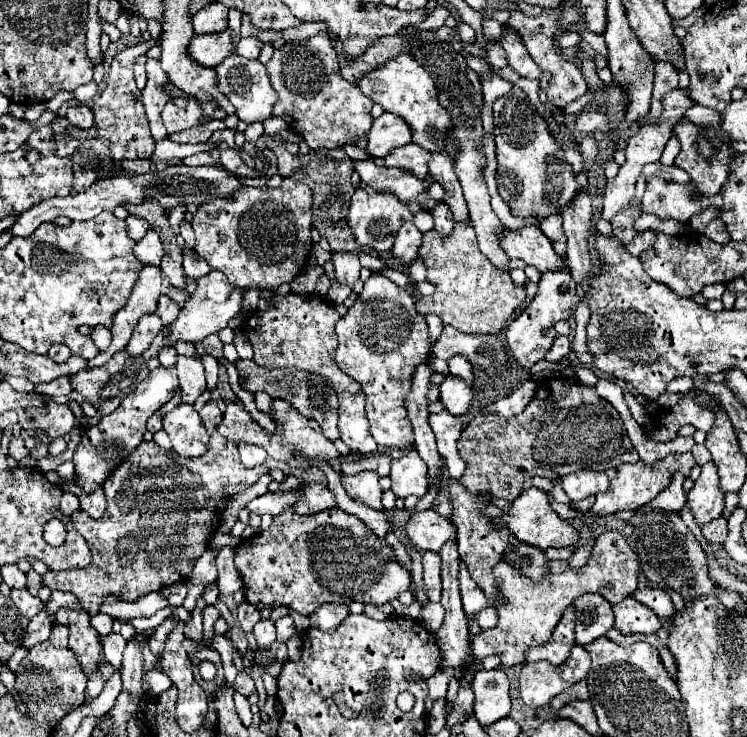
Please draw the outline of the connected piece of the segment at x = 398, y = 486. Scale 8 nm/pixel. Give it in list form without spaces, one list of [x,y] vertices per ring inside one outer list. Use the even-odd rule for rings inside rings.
[[[416,450],[392,462],[390,478],[392,478],[392,492],[398,498],[406,496],[422,498],[428,494],[428,468],[424,460],[420,460]]]

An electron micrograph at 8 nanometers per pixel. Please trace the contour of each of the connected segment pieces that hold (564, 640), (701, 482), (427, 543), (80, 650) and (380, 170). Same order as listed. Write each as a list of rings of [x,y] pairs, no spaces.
[[[568,606],[564,610],[564,616],[560,618],[560,624],[556,624],[548,644],[528,648],[526,652],[526,664],[546,660],[550,664],[562,664],[570,650],[574,646],[574,608]]]
[[[706,462],[702,466],[702,474],[688,494],[688,504],[698,524],[708,524],[714,518],[722,516],[724,492],[720,492],[720,478],[712,462]]]
[[[428,508],[424,512],[414,512],[406,524],[406,534],[414,546],[420,550],[440,552],[440,548],[456,536],[456,526],[440,516],[436,510]]]
[[[60,608],[54,614],[58,624],[68,626],[70,630],[70,648],[78,656],[78,662],[86,676],[90,676],[100,660],[100,644],[98,644],[98,632],[90,626],[90,614],[84,610],[70,610]]]
[[[374,160],[356,162],[356,174],[374,190],[388,190],[396,194],[400,202],[412,202],[416,196],[430,188],[434,182],[432,176],[424,176],[424,180],[418,180],[414,172],[404,172],[404,168],[388,168],[388,166],[376,166]]]

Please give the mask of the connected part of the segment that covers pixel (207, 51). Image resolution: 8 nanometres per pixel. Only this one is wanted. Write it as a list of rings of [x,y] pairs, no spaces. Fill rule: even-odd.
[[[226,28],[224,32],[212,34],[212,36],[198,36],[194,34],[190,46],[188,46],[188,54],[202,66],[218,66],[228,54],[232,54],[232,30]]]

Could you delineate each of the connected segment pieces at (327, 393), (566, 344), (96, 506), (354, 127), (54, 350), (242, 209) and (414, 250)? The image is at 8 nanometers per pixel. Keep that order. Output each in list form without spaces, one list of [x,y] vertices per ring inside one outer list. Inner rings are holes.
[[[238,360],[236,366],[238,366],[238,372],[248,378],[248,386],[246,386],[248,390],[266,392],[272,398],[288,400],[292,404],[292,408],[296,408],[300,414],[304,414],[310,420],[316,420],[328,440],[336,442],[340,438],[340,432],[338,432],[340,400],[338,400],[336,392],[332,392],[332,388],[328,388],[328,384],[324,384],[324,380],[320,380],[320,376],[316,376],[314,372],[300,372],[300,370],[292,370],[292,368],[266,370],[262,366],[258,366],[254,360]]]
[[[558,336],[558,340],[554,340],[552,350],[546,354],[544,360],[548,362],[558,362],[562,356],[570,354],[570,338],[568,336]]]
[[[66,484],[61,485],[61,488],[66,492],[72,492],[80,498],[80,504],[82,504],[82,510],[88,512],[92,518],[100,518],[106,510],[106,498],[104,498],[104,492],[100,488],[96,488],[96,492],[90,492],[86,494],[79,486]]]
[[[320,32],[306,40],[284,42],[274,50],[266,64],[272,88],[278,94],[278,102],[272,108],[272,116],[288,122],[288,126],[302,136],[310,148],[338,148],[344,144],[356,144],[372,126],[372,100],[360,92],[360,88],[342,78],[338,56],[328,40],[328,34]]]
[[[54,344],[54,346],[48,350],[48,356],[50,356],[52,360],[56,360],[56,362],[66,362],[68,356],[70,356],[70,350],[68,350],[68,346],[64,346],[64,344]]]
[[[284,178],[278,188],[242,188],[230,198],[216,198],[208,204],[198,206],[198,212],[192,218],[192,226],[196,232],[194,250],[202,256],[212,270],[220,270],[232,286],[238,288],[266,288],[276,290],[284,282],[292,282],[300,268],[306,266],[310,258],[312,240],[312,192],[310,188],[294,178]]]
[[[404,222],[400,232],[396,234],[392,254],[404,264],[412,264],[416,260],[420,244],[422,244],[422,232],[412,222]]]

